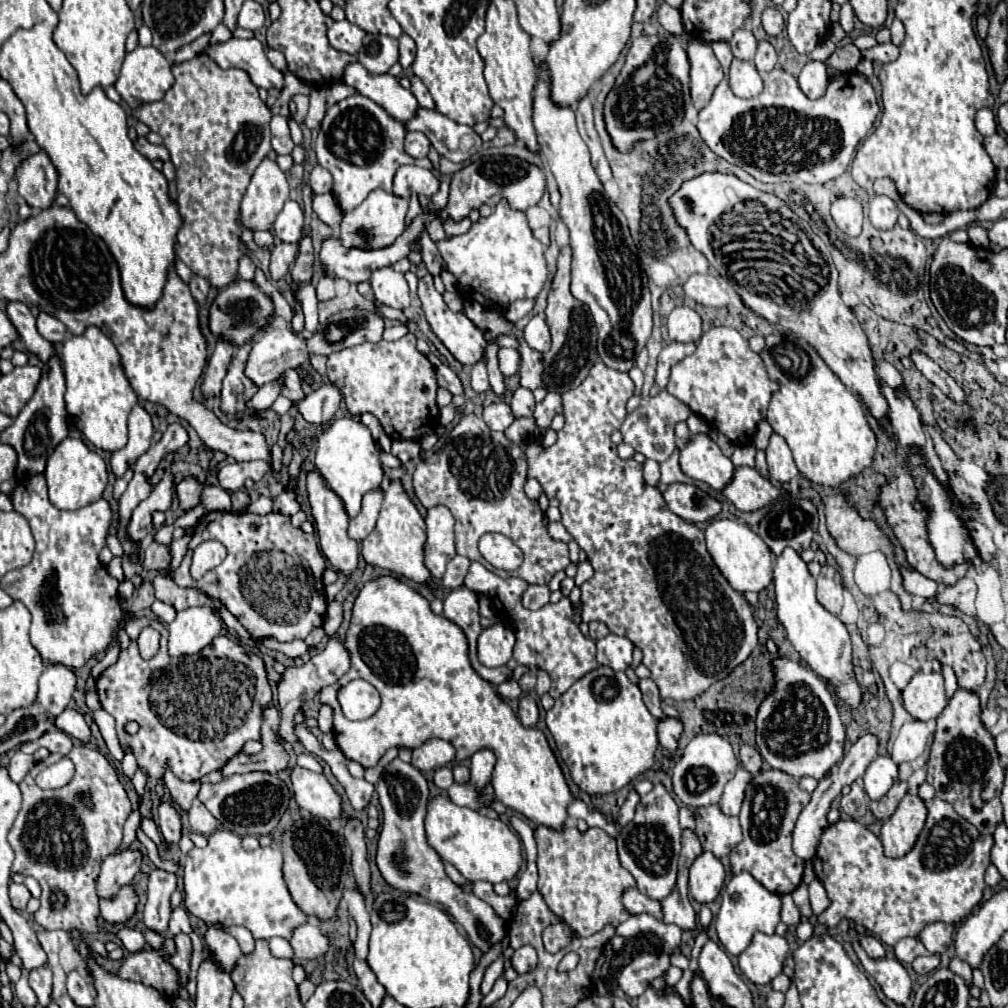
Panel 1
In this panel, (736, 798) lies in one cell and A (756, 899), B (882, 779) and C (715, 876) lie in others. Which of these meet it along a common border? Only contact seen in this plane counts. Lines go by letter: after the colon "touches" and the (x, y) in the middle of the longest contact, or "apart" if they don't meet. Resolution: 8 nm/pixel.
A: apart
B: apart
C: apart

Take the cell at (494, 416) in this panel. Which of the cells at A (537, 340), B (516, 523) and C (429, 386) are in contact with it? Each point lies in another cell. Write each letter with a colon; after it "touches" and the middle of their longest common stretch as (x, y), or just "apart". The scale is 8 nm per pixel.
A: apart
B: touches (485, 422)
C: apart

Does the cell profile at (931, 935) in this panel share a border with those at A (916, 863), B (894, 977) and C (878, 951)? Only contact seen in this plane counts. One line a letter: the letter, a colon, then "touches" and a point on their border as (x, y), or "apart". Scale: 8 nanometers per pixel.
A: touches (936, 921)
B: apart
C: apart

